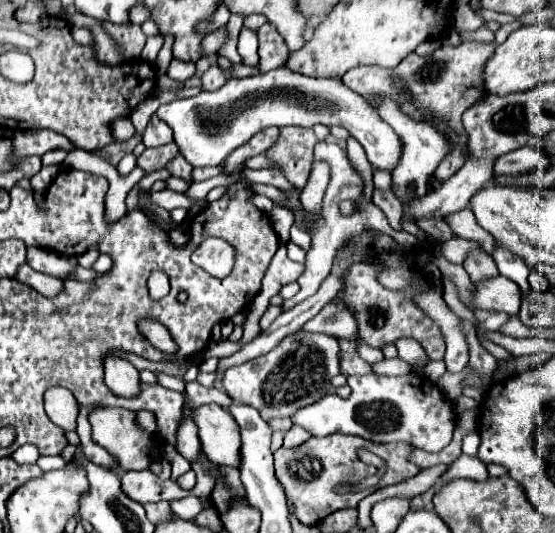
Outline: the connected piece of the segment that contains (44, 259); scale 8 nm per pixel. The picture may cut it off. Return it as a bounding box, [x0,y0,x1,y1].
[26,247,78,279]

